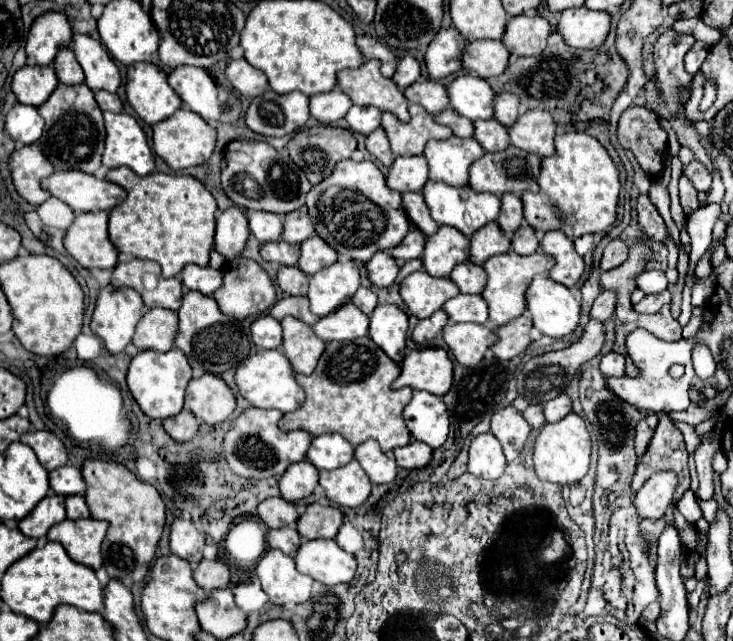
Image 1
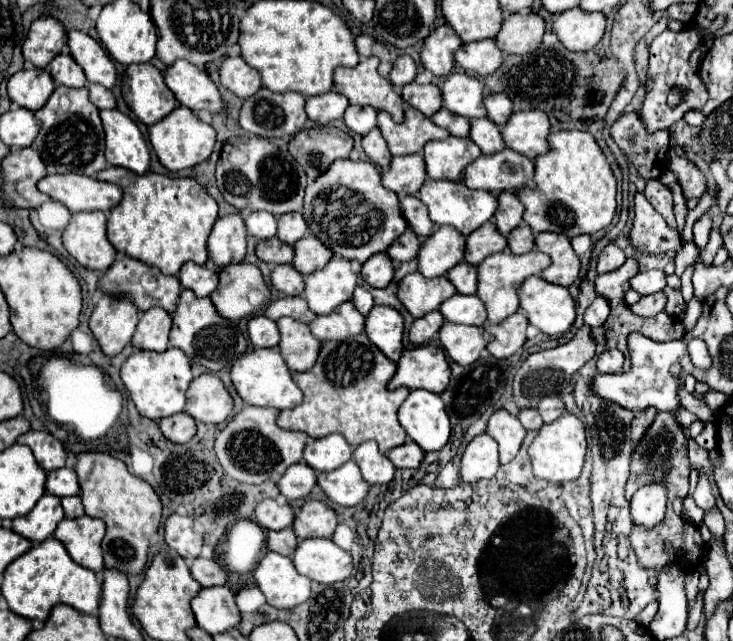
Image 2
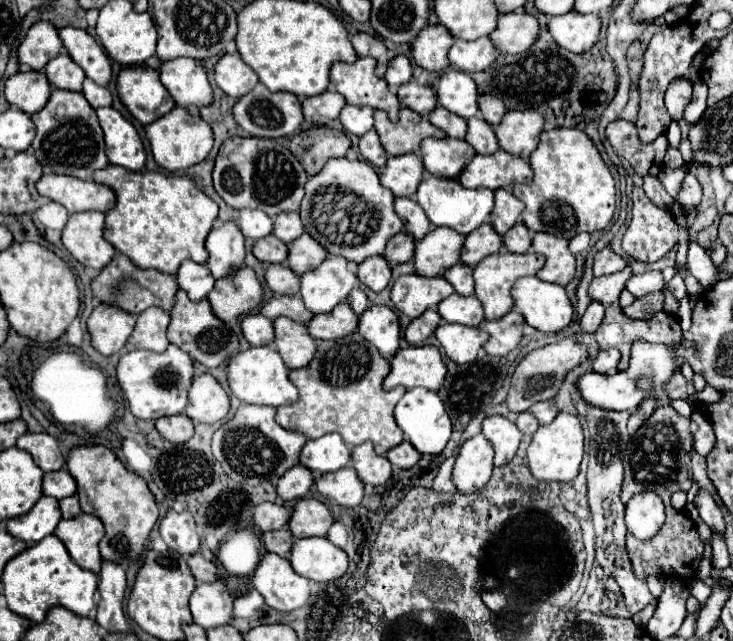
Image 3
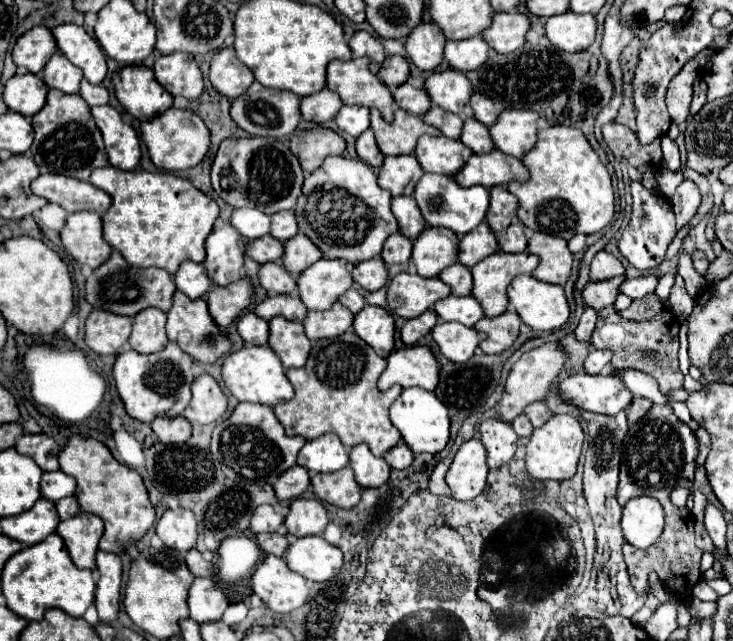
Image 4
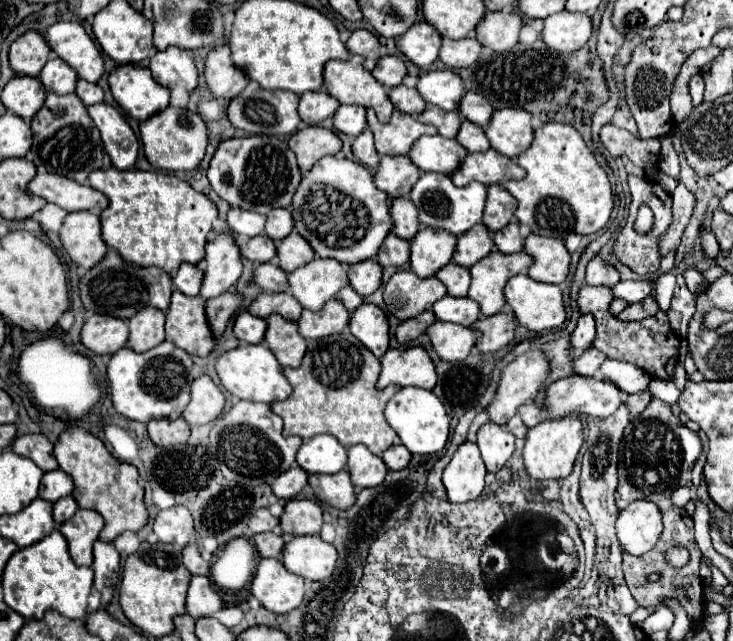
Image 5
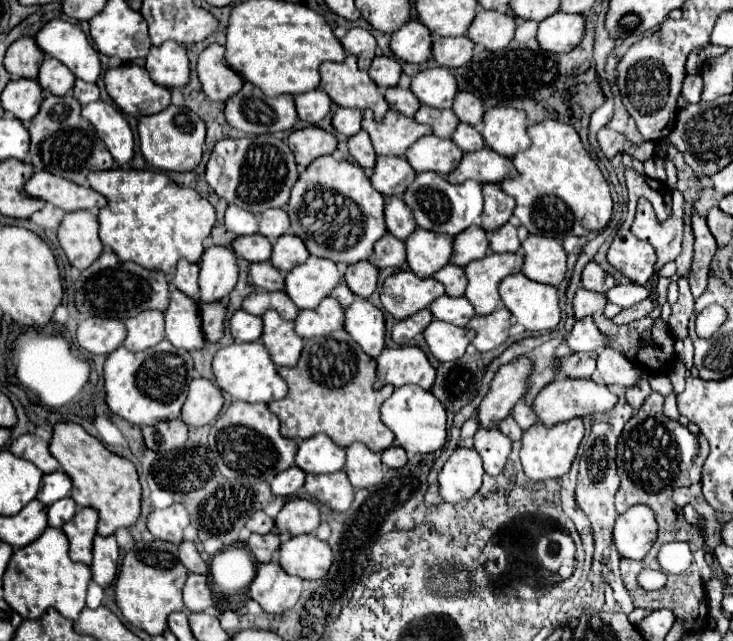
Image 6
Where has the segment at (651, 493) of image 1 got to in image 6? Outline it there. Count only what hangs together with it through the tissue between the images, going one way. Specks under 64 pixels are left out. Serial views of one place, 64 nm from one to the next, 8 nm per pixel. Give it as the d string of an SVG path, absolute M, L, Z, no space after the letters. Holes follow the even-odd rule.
M636 504L616 518L614 542L620 556L642 560L654 546L658 536L656 514L646 504Z

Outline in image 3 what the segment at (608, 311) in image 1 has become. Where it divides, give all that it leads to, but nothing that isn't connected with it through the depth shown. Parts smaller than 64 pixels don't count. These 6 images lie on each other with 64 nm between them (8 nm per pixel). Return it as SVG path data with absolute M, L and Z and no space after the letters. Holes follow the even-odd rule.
M592 302L592 304L586 308L586 312L584 312L582 320L580 320L580 326L582 326L584 332L596 332L596 328L600 326L600 320L602 320L602 318L604 318L604 306Z

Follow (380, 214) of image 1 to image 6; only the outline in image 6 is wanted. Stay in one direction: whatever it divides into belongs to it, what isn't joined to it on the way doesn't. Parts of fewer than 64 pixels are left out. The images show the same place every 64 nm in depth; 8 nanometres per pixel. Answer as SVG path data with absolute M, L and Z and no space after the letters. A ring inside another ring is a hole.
M322 156L300 174L286 212L290 216L290 232L304 240L310 254L356 264L370 258L374 244L386 234L384 204L384 196L372 188L370 178L358 164Z

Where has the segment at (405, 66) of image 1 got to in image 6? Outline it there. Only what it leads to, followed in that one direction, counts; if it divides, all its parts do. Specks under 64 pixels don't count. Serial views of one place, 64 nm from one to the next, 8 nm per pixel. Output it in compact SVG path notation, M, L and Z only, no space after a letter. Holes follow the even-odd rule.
M378 56L372 60L368 74L382 90L386 90L398 84L400 74L402 74L402 64L392 56Z

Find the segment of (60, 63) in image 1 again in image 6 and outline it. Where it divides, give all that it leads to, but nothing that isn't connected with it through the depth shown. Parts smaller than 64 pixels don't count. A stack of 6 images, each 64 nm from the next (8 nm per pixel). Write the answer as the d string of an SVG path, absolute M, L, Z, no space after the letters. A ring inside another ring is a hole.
M46 58L44 64L40 66L38 84L48 94L66 96L72 90L74 82L76 82L76 76L72 76L72 72L68 72L68 68L64 68L64 64L60 64L58 60Z

